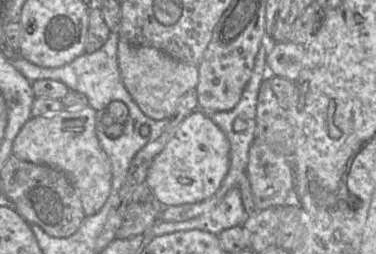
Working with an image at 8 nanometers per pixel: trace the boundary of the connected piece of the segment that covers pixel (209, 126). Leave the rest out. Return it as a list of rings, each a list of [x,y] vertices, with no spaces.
[[[201,109],[190,113],[176,128],[165,148],[152,162],[146,184],[163,206],[177,206],[201,202],[212,196],[220,187],[230,166],[230,143],[223,131]]]

